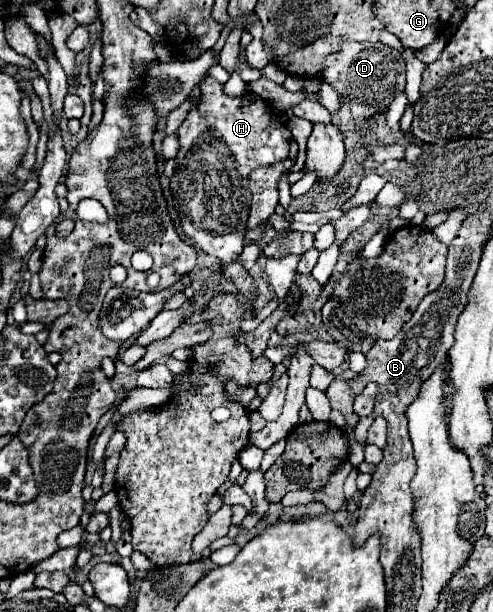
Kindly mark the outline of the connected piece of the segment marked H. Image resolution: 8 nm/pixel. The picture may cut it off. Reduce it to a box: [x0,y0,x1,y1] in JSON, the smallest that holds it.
[169,77,291,301]

